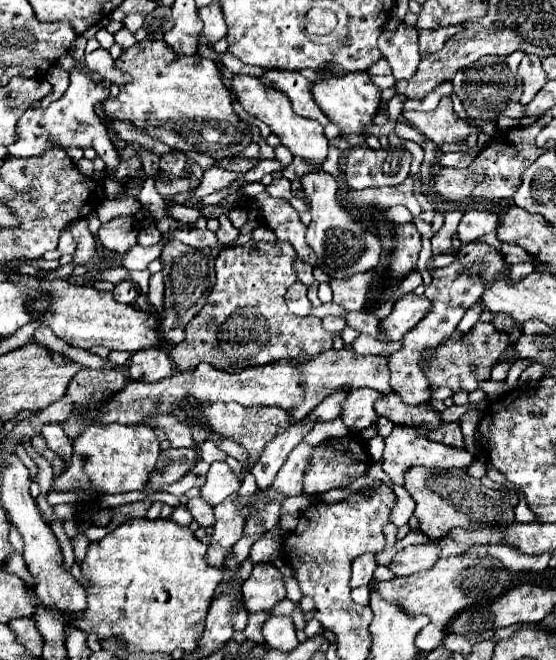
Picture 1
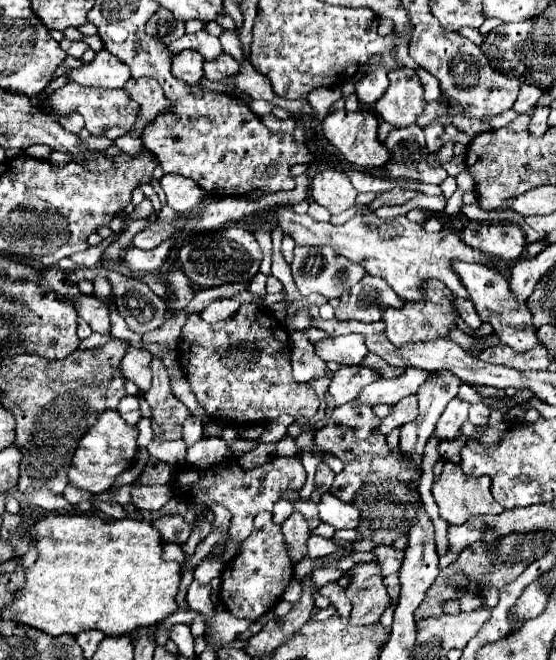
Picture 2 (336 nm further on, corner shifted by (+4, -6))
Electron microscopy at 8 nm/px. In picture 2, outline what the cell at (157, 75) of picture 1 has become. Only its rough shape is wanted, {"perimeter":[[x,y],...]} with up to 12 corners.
{"perimeter":[[69,81],[43,101],[67,117],[77,111],[91,135],[123,137],[137,103],[123,89]]}

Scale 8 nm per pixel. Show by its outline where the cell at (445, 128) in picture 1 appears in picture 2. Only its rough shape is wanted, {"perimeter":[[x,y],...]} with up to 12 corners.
{"perimeter":[[413,69],[389,71],[377,115],[407,127],[423,111],[423,85]]}

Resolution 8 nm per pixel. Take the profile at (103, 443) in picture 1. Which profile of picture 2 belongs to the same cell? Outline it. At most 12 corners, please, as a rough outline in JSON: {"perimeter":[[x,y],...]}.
{"perimeter":[[103,411],[79,441],[69,483],[99,495],[131,467],[137,429]]}

